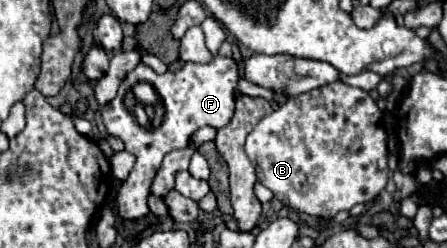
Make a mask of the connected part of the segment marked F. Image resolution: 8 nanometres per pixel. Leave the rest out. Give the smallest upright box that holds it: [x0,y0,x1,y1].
[102,18,238,220]

